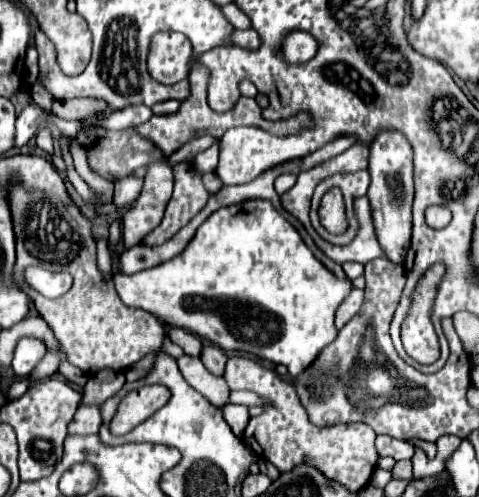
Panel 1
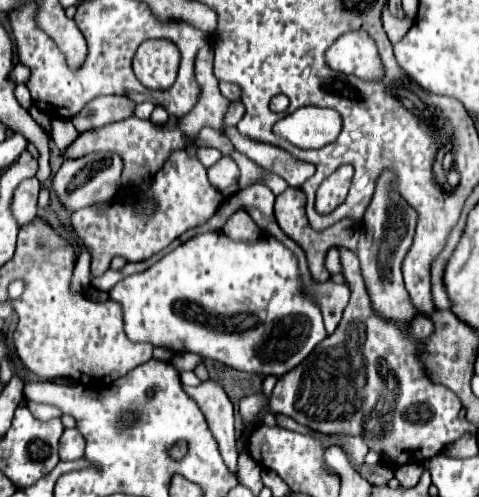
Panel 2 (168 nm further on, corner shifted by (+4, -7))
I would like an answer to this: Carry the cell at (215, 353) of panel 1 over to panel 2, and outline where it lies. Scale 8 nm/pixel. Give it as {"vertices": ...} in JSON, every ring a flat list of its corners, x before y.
{"vertices":[[206,380,196,388,184,388,184,390,198,402,218,442,226,466,236,474,238,448,236,448,236,430,234,430,234,410,224,388,218,384,218,380]]}

